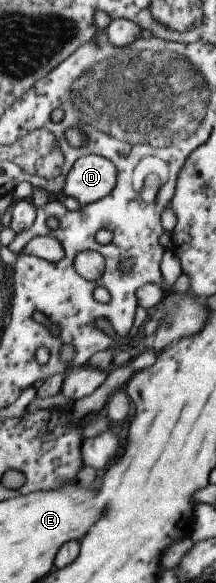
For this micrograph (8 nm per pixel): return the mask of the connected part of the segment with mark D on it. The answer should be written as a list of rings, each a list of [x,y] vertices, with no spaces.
[[[88,154],[71,165],[61,191],[81,206],[107,196],[115,183],[113,163],[104,156]]]

